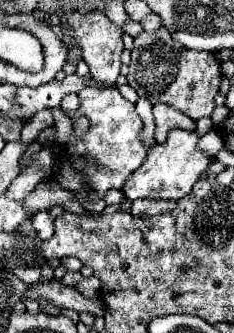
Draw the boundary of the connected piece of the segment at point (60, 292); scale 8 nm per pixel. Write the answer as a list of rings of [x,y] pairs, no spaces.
[[[51,281],[51,283],[37,283],[29,289],[29,299],[49,299],[55,303],[59,309],[73,309],[77,313],[91,313],[93,317],[103,317],[105,315],[105,303],[97,299],[87,299],[83,297],[77,289],[63,285],[61,281]]]

